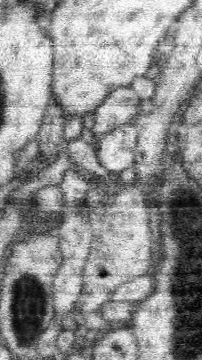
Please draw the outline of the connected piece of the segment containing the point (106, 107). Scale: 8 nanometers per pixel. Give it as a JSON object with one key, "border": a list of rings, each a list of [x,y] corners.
{"border":[[[131,86],[113,90],[94,110],[95,122],[90,129],[95,141],[94,148],[99,147],[99,138],[111,132],[113,128],[133,123],[140,114],[139,104],[141,104],[141,98],[131,89]]]}

